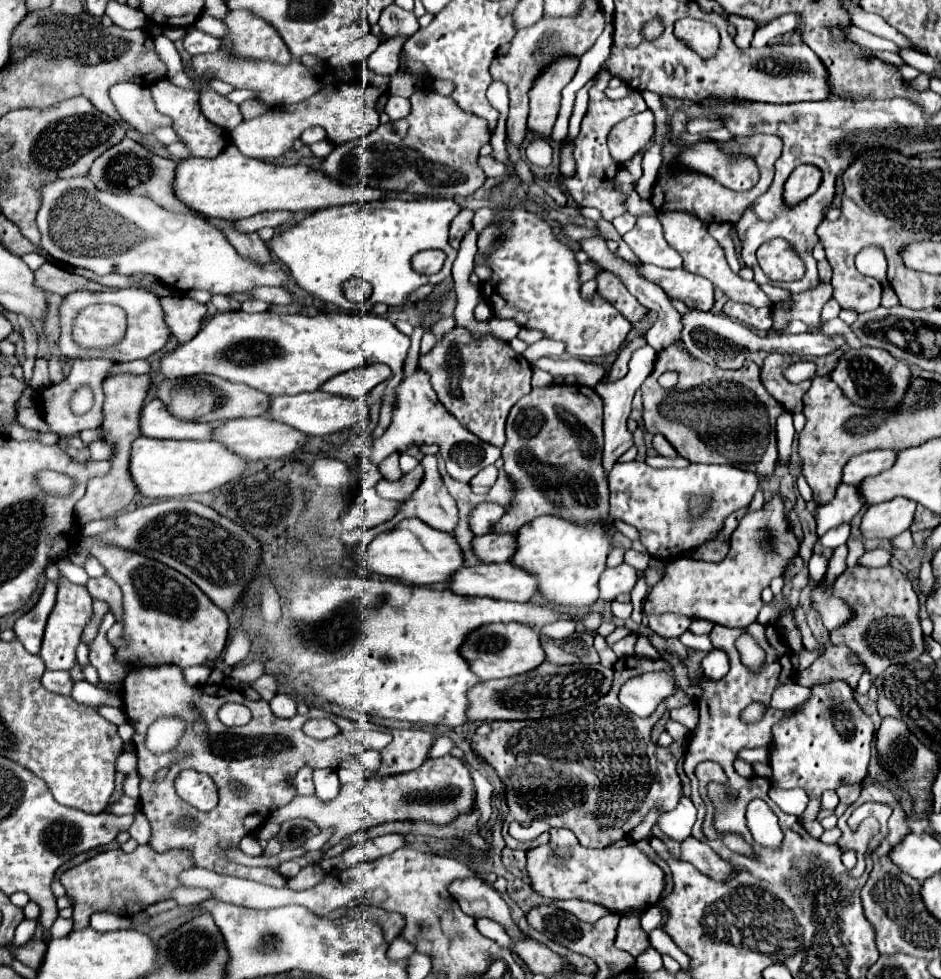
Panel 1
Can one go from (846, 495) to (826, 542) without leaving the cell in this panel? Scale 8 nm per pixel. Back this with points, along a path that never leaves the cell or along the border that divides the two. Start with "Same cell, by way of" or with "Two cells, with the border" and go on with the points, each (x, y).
Two cells, with the border (819, 539), (833, 528), (837, 529), (839, 526), (850, 524)

